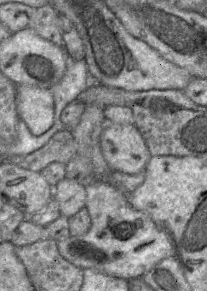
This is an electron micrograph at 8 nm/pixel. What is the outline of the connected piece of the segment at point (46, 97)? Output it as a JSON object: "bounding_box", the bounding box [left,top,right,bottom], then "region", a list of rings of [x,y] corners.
{"bounding_box":[16,85,54,136],"region":[[[19,85],[16,93],[16,109],[30,133],[39,136],[54,124],[54,98],[50,89],[34,85]]]}

